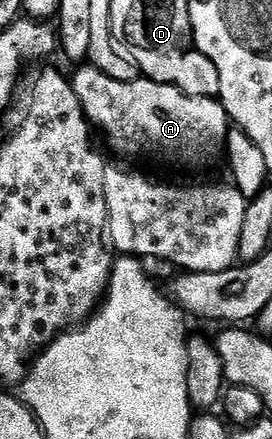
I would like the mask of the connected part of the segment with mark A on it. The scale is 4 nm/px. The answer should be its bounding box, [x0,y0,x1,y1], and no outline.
[70,65,230,163]

